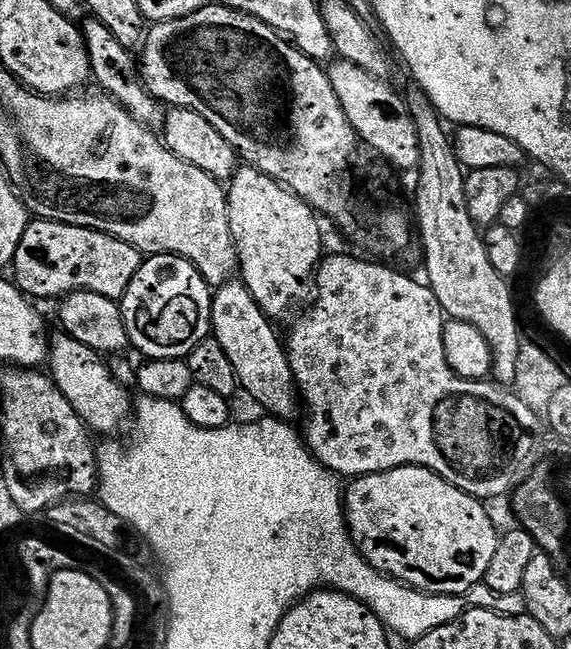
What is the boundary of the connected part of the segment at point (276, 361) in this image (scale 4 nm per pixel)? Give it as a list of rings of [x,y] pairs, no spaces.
[[[242,282],[232,283],[219,285],[212,293],[211,335],[214,340],[216,336],[217,346],[224,351],[223,359],[234,366],[237,376],[246,381],[243,391],[256,395],[273,417],[288,418],[292,412],[288,403],[292,400],[292,392],[294,396],[294,380],[289,375],[290,360],[285,345],[284,348],[280,345],[265,309],[248,293],[247,286]]]

